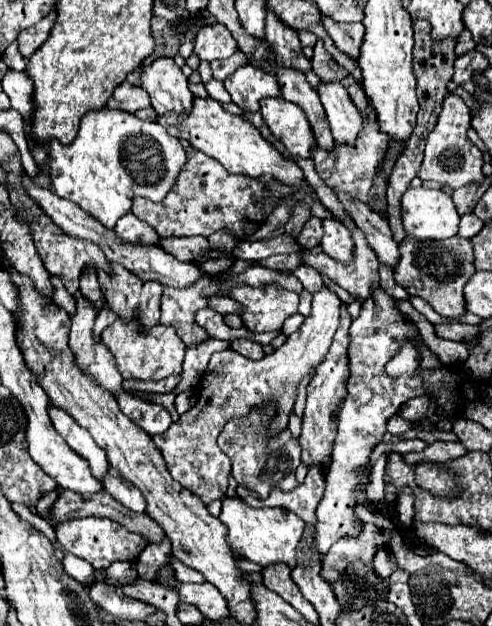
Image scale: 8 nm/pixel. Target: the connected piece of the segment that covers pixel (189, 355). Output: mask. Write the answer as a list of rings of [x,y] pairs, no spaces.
[[[206,338],[204,342],[196,342],[192,346],[188,346],[186,350],[186,358],[184,358],[184,370],[182,370],[182,380],[180,384],[174,388],[174,392],[182,392],[182,390],[190,390],[192,386],[198,384],[198,380],[202,378],[202,372],[208,366],[208,360],[214,352],[218,350],[226,350],[228,342],[224,340],[216,340],[216,338]]]

